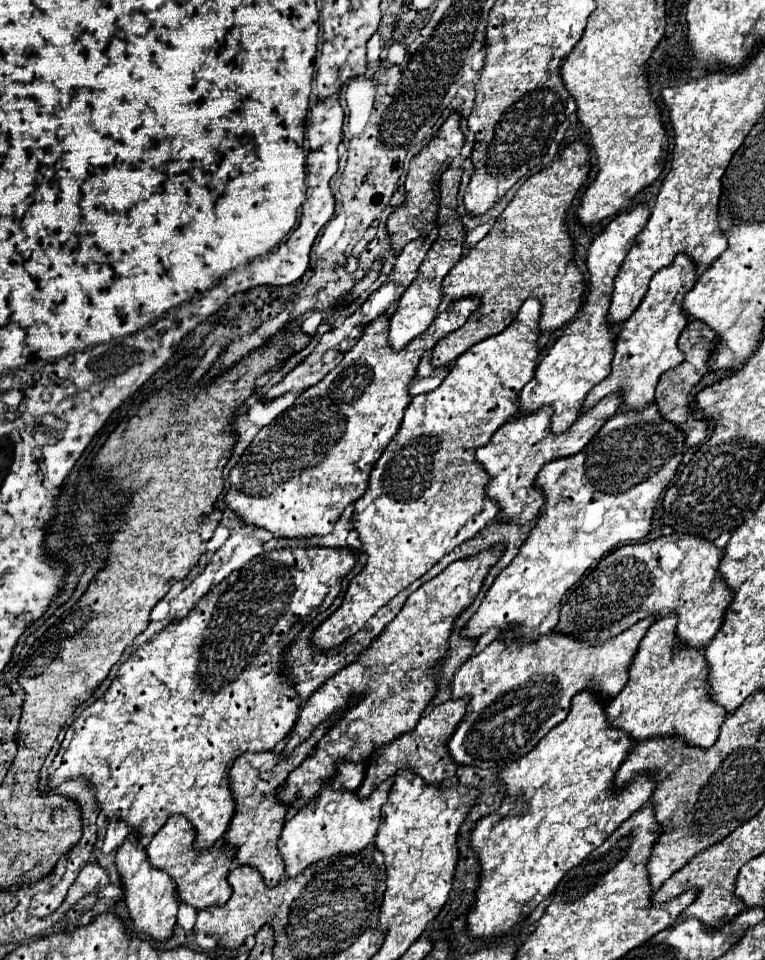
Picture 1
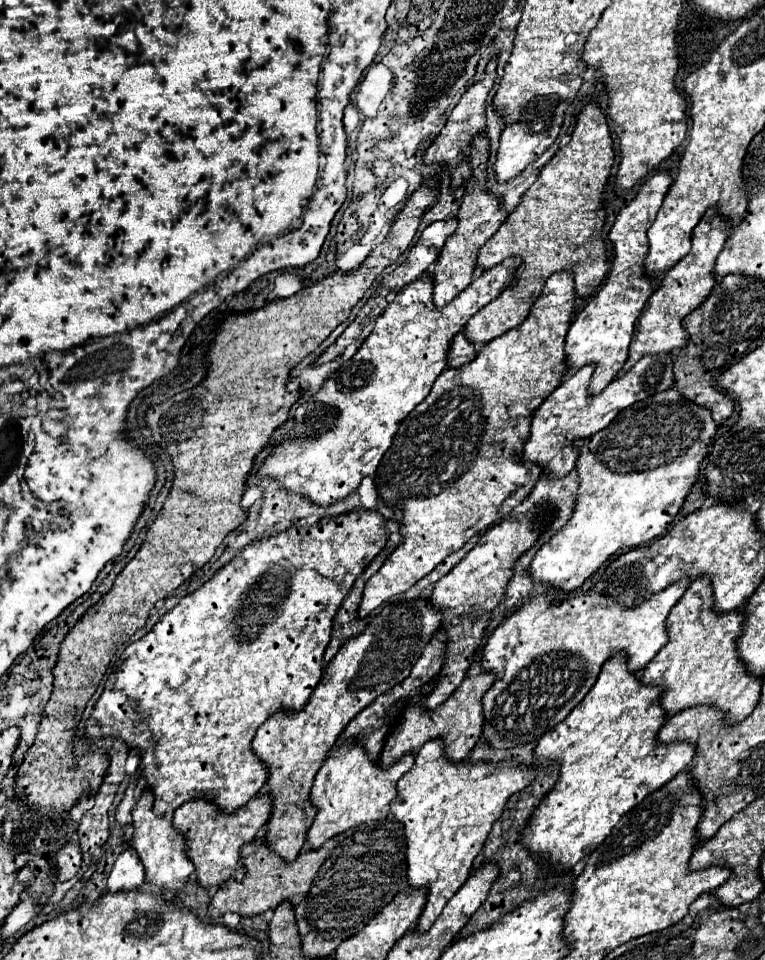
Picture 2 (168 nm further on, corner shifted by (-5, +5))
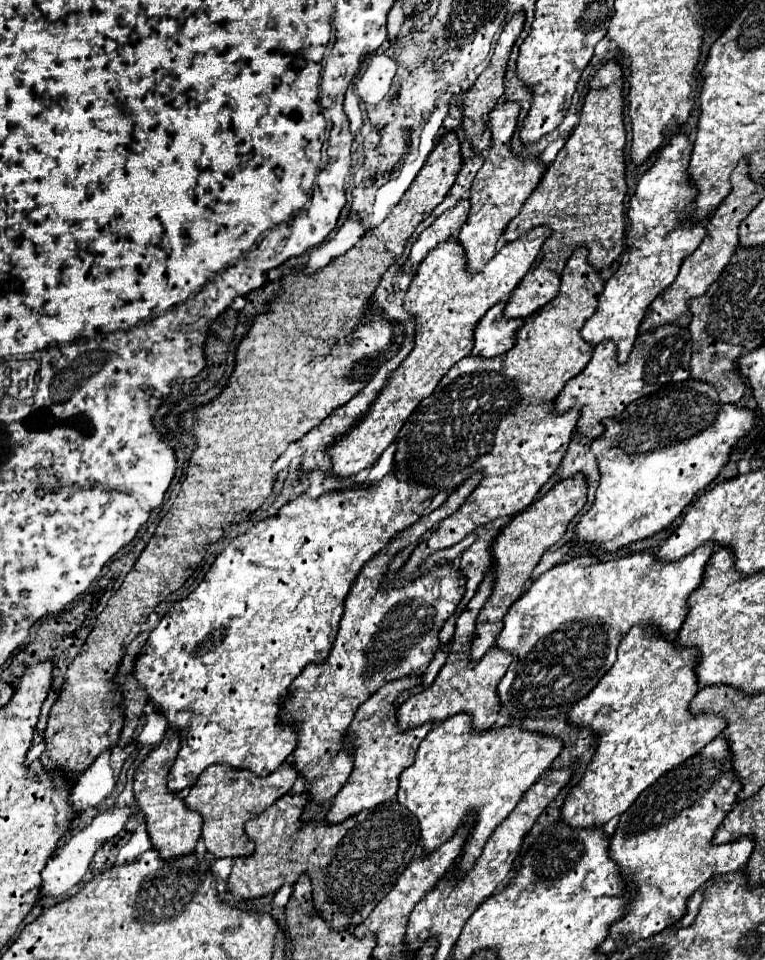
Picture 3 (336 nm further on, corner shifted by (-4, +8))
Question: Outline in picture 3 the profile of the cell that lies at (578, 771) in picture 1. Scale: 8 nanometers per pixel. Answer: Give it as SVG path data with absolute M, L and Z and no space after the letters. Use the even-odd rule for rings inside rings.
M629 629L627 637L623 637L619 649L617 649L617 661L613 663L613 667L601 677L601 681L595 685L595 689L583 699L579 701L567 715L567 723L569 725L577 725L577 727L583 727L583 729L589 729L591 733L597 735L597 749L593 753L593 759L591 763L587 765L587 771L583 773L581 781L567 793L563 805L561 805L561 821L565 825L569 825L571 829L591 829L591 827L599 827L599 825L605 825L609 819L613 819L615 815L621 815L637 797L641 791L645 791L649 785L653 785L661 775L665 775L667 771L671 771L673 767L681 765L685 759L697 755L707 743L711 743L711 739L715 739L723 729L725 729L725 721L721 717L715 717L715 715L697 715L693 717L689 713L689 701L693 699L693 695L699 691L699 683L697 683L697 677L693 673L693 663L697 661L697 655L693 649L677 649L671 641L663 641L663 637L655 637L655 633L651 633L651 629Z

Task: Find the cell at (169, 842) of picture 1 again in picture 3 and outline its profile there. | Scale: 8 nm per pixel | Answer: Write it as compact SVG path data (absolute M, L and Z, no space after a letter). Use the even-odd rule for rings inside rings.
M283 765L269 777L255 777L253 773L227 769L227 767L211 767L207 773L201 773L197 783L191 787L189 795L185 797L185 805L191 811L197 811L203 817L203 841L207 853L215 859L223 857L247 857L253 849L247 847L249 839L243 831L243 825L249 819L261 815L267 807L271 807L279 797L291 791L297 779L297 771L293 765Z

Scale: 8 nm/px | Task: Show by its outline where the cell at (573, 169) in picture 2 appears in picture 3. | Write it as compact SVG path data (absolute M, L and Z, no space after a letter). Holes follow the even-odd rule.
M609 61L599 67L589 83L581 117L565 147L557 153L555 161L543 173L537 189L523 203L519 215L509 221L503 231L505 243L515 241L525 231L535 227L551 229L551 235L543 245L543 259L537 259L517 289L505 303L505 319L525 319L547 301L551 301L559 289L559 275L571 253L579 247L589 249L589 265L595 271L603 271L623 253L625 235L625 127L623 127L623 77L621 67Z

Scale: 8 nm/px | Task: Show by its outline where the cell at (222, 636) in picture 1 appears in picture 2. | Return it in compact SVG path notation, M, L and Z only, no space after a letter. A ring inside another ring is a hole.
M358 508L358 510L334 516L334 518L322 518L314 524L292 524L282 532L276 532L272 536L254 540L248 546L244 546L226 566L222 566L208 582L204 582L192 594L184 596L170 612L166 612L144 638L132 642L122 652L122 656L118 658L118 662L114 666L114 670L116 670L114 684L106 684L100 700L102 702L116 702L118 694L124 692L130 702L138 704L138 712L142 716L146 716L146 726L158 738L156 758L158 758L160 766L154 772L142 770L142 774L148 778L148 790L152 790L154 796L156 796L154 812L158 816L160 816L162 808L164 810L176 810L182 802L186 802L190 798L206 798L206 800L212 800L224 812L234 812L260 792L260 788L268 780L268 770L262 764L262 760L256 758L250 752L250 742L252 742L258 726L262 726L264 720L268 720L274 712L278 712L280 708L300 710L308 702L312 690L320 682L320 668L324 664L324 652L328 648L328 640L330 640L330 634L332 634L332 620L336 616L336 610L340 608L342 600L350 592L354 580L364 572L364 568L386 546L388 536L390 536L390 530L386 528L386 516L382 516L378 512L378 508L374 508L374 510Z

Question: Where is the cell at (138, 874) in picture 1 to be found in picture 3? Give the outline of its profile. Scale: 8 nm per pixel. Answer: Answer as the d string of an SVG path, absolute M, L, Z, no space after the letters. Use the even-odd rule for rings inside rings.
M167 731L161 745L147 755L147 759L139 765L135 773L133 793L137 799L137 807L145 817L147 833L151 845L159 851L163 861L181 859L195 851L195 845L201 835L201 817L195 811L185 807L185 801L173 793L167 793L167 769L171 769L171 761L175 761L175 753L179 751L179 737L175 731Z

